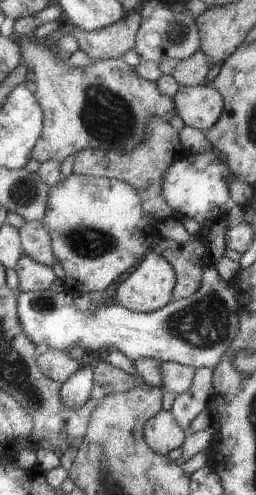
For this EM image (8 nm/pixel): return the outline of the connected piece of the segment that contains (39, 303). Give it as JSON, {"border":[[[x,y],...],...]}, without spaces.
{"border":[[[206,266],[199,287],[183,299],[170,300],[162,308],[149,313],[137,313],[128,310],[121,304],[98,305],[93,310],[80,310],[72,301],[71,293],[46,289],[43,291],[24,291],[16,294],[17,319],[20,330],[36,345],[44,345],[48,349],[66,351],[70,346],[79,346],[84,353],[97,353],[100,348],[121,352],[132,362],[138,359],[156,359],[172,361],[179,365],[213,368],[221,360],[222,353],[229,348],[236,337],[240,315],[236,315],[238,304],[229,283],[217,273],[216,266]]]}

